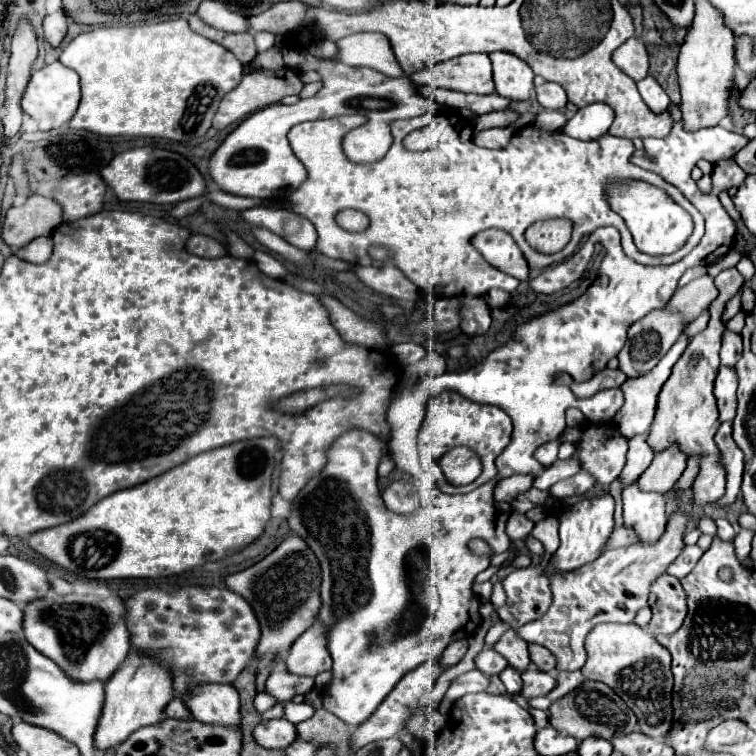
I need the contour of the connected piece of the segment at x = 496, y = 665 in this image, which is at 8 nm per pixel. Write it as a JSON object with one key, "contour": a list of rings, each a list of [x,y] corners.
{"contour":[[[485,649],[485,651],[481,651],[479,655],[477,655],[477,659],[475,659],[475,663],[477,663],[477,669],[481,671],[481,673],[485,673],[485,675],[499,675],[505,667],[507,667],[507,661],[503,659],[503,655],[499,655],[495,649]]]}

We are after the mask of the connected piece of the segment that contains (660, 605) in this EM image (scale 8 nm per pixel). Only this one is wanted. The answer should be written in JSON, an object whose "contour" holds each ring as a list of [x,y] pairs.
{"contour":[[[671,575],[659,577],[651,585],[649,607],[653,611],[653,619],[649,623],[649,629],[653,633],[669,635],[677,631],[687,615],[685,591],[681,587],[681,581]]]}

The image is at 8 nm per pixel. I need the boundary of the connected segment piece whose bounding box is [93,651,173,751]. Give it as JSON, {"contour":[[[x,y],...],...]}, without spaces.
{"contour":[[[127,655],[123,665],[115,671],[115,675],[105,683],[105,705],[95,729],[95,749],[107,751],[121,745],[137,727],[147,727],[163,719],[163,709],[173,699],[171,677],[165,667],[157,667],[153,659],[145,659],[145,655]]]}

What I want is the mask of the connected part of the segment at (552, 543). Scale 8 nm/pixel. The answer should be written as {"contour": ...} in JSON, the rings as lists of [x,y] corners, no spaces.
{"contour":[[[553,511],[547,513],[547,517],[541,519],[539,523],[535,523],[535,527],[533,527],[531,535],[543,543],[543,549],[545,549],[547,555],[555,553],[555,549],[559,547],[557,529],[559,529],[559,519],[557,519],[557,515]]]}

